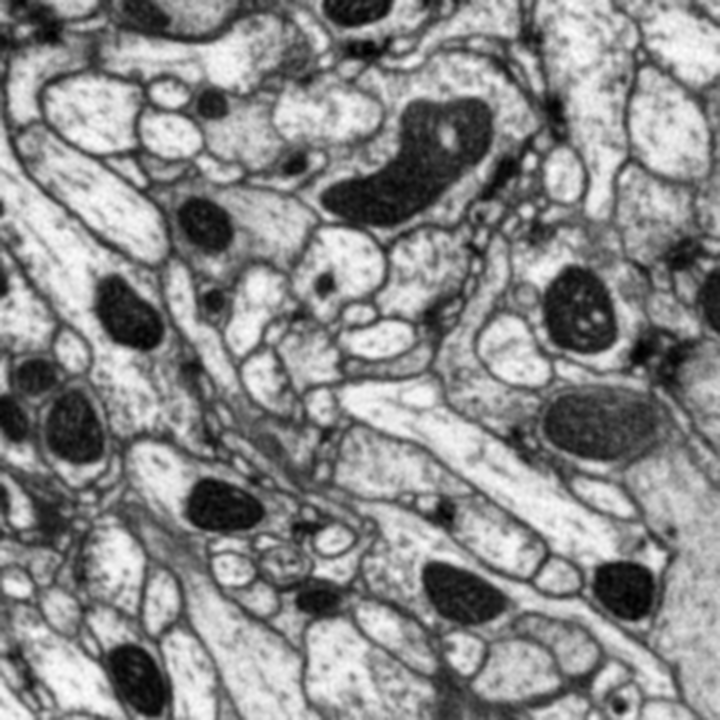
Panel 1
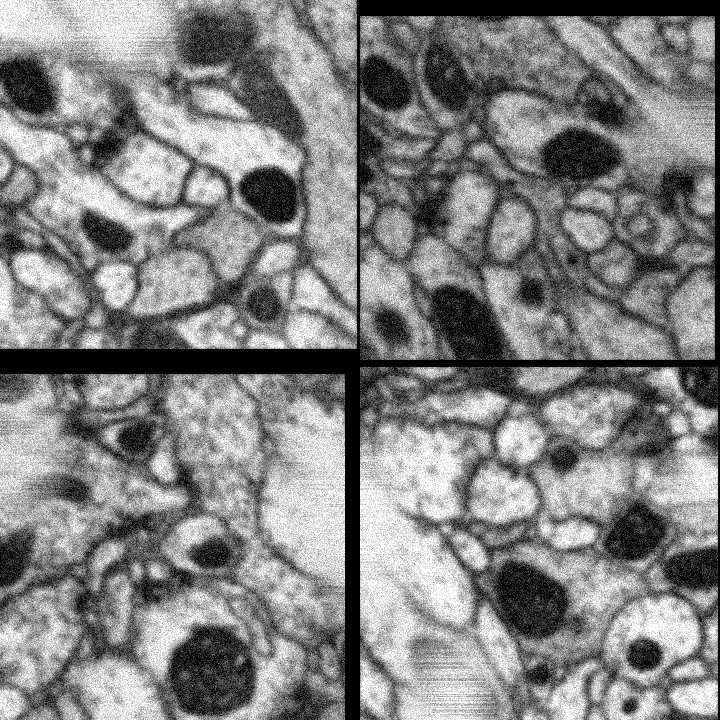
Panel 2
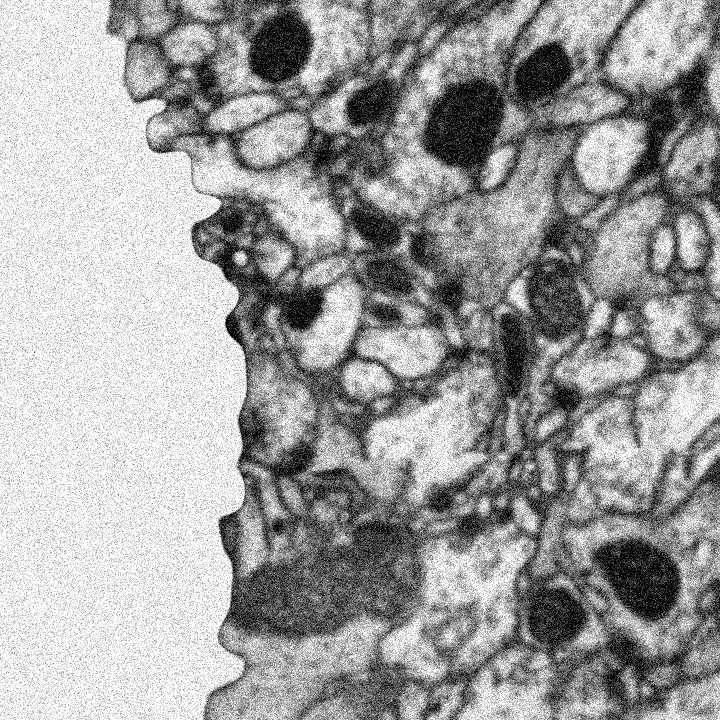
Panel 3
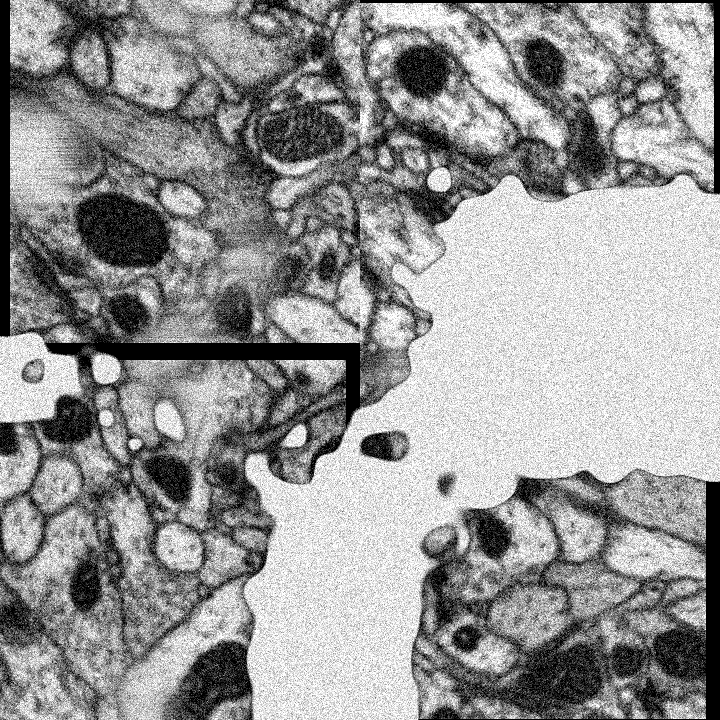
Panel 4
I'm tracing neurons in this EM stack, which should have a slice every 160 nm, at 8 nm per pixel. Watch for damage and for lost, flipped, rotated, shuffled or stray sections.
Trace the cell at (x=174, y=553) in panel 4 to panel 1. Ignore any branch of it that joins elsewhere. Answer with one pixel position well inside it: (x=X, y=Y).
(x=233, y=570)

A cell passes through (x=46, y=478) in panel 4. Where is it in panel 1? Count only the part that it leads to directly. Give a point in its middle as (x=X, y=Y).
(x=61, y=610)

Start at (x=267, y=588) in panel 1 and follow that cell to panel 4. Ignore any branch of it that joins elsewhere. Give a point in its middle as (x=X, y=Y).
(x=224, y=559)

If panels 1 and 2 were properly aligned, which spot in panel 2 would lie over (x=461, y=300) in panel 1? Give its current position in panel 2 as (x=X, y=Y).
(x=73, y=658)

